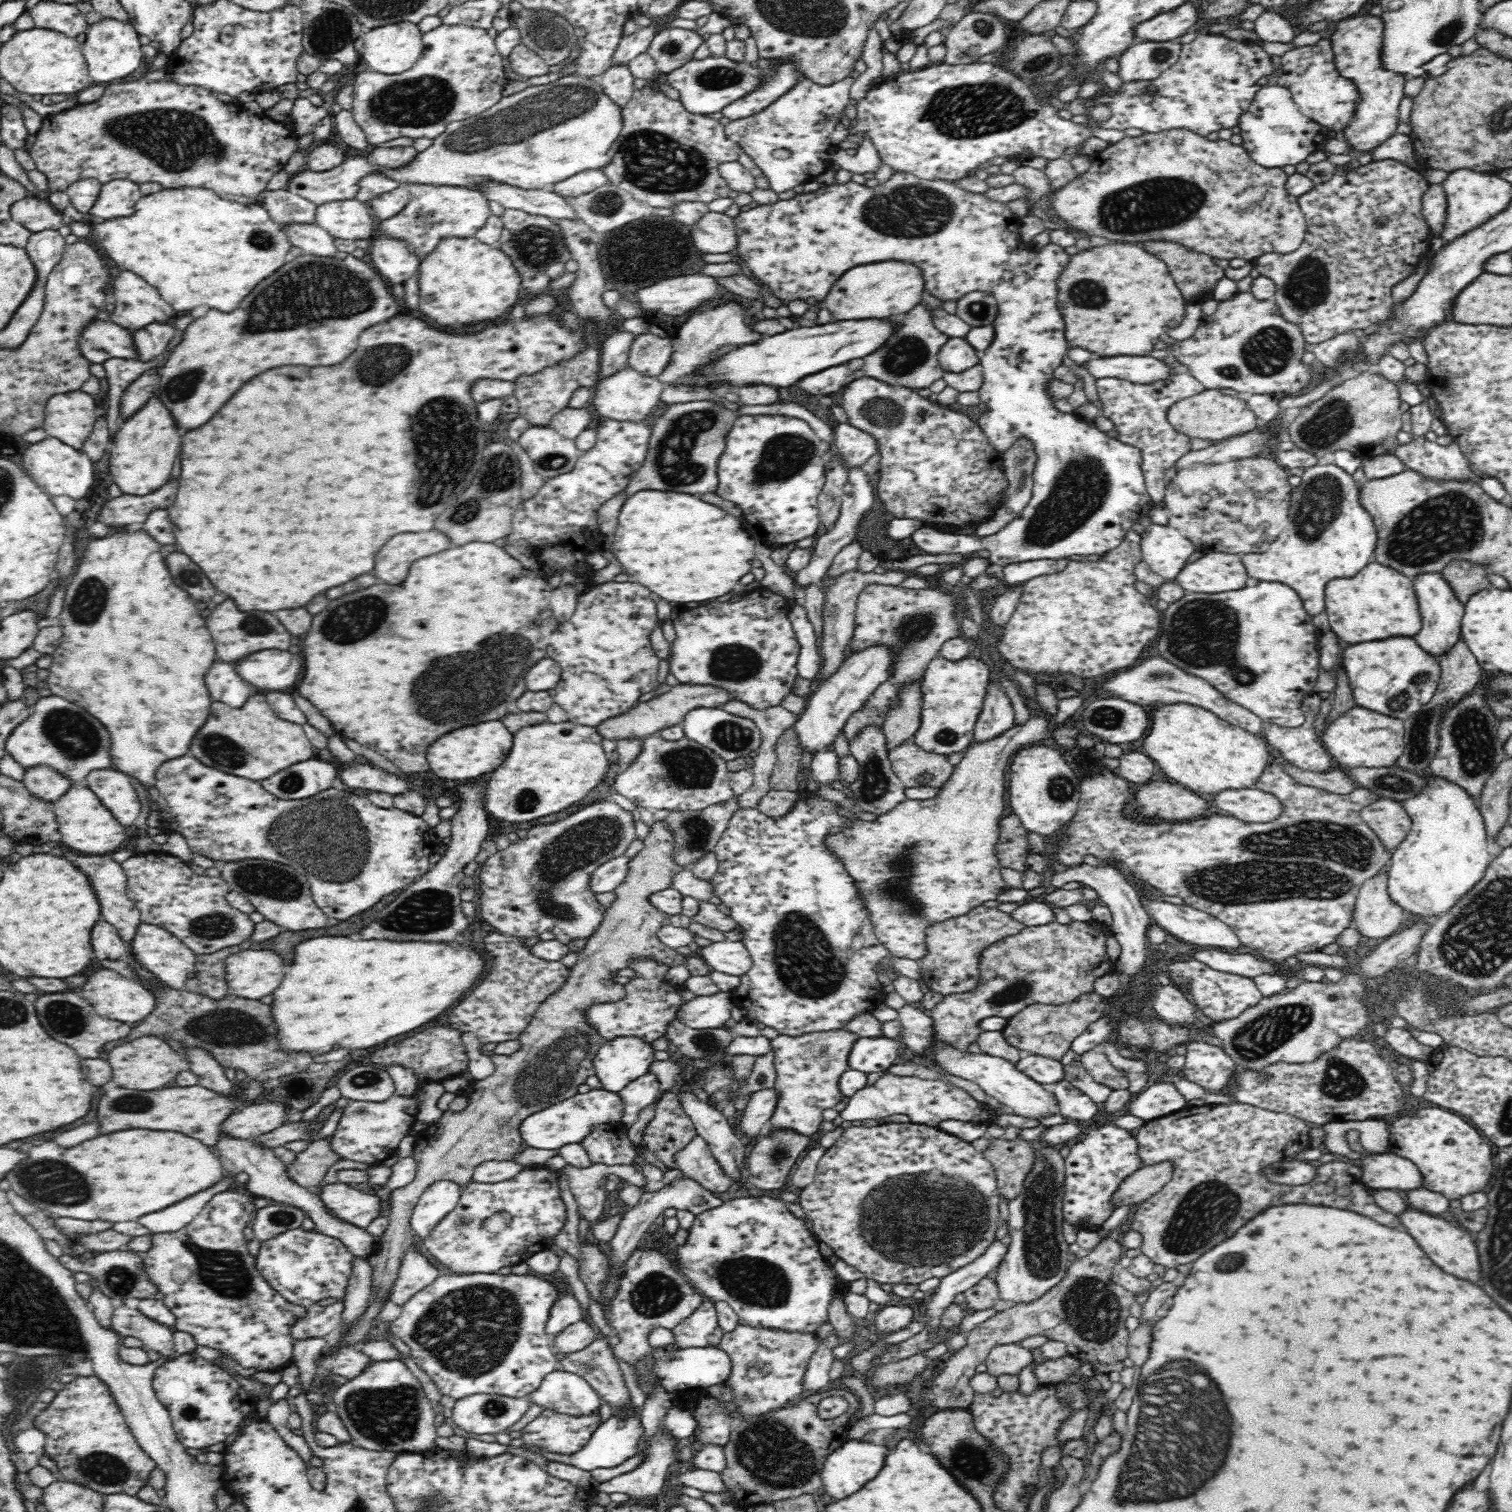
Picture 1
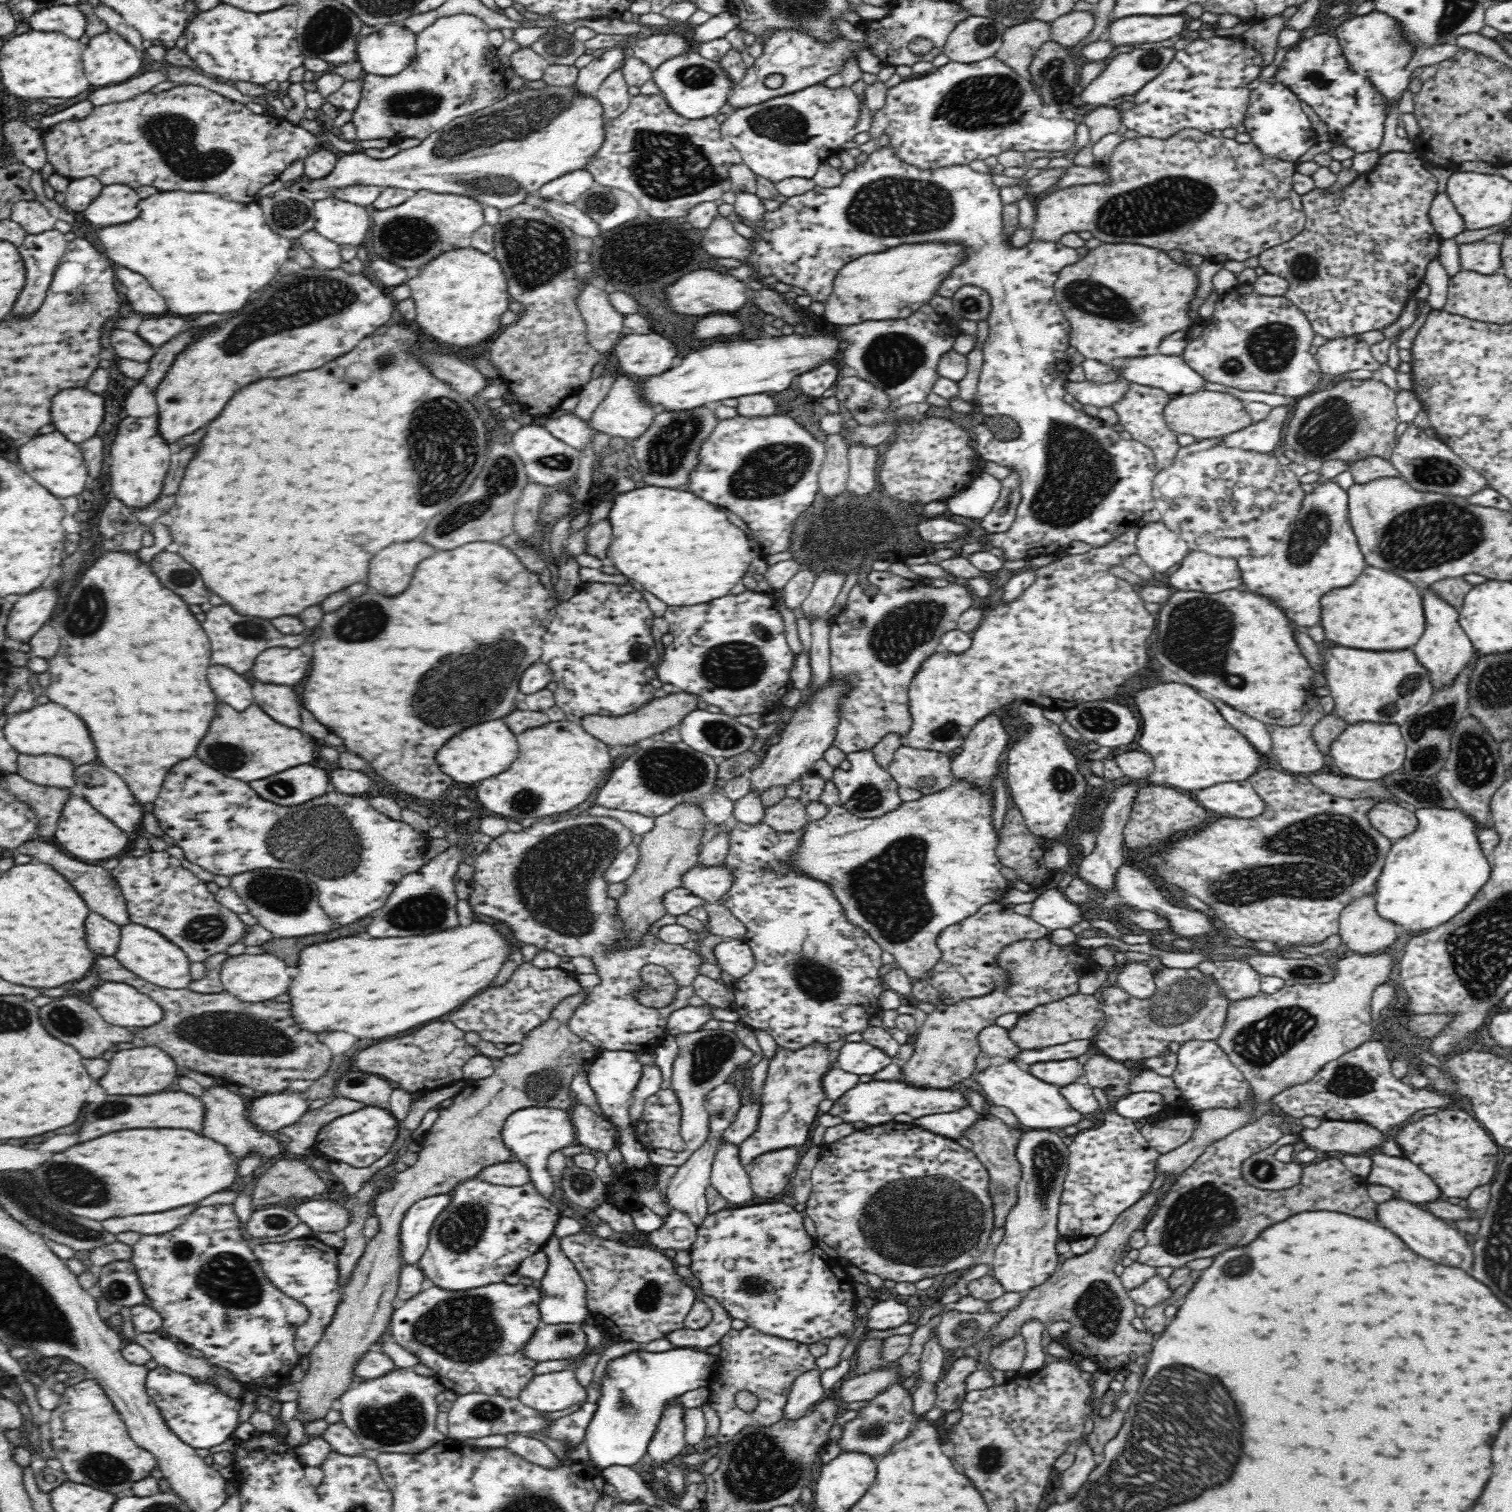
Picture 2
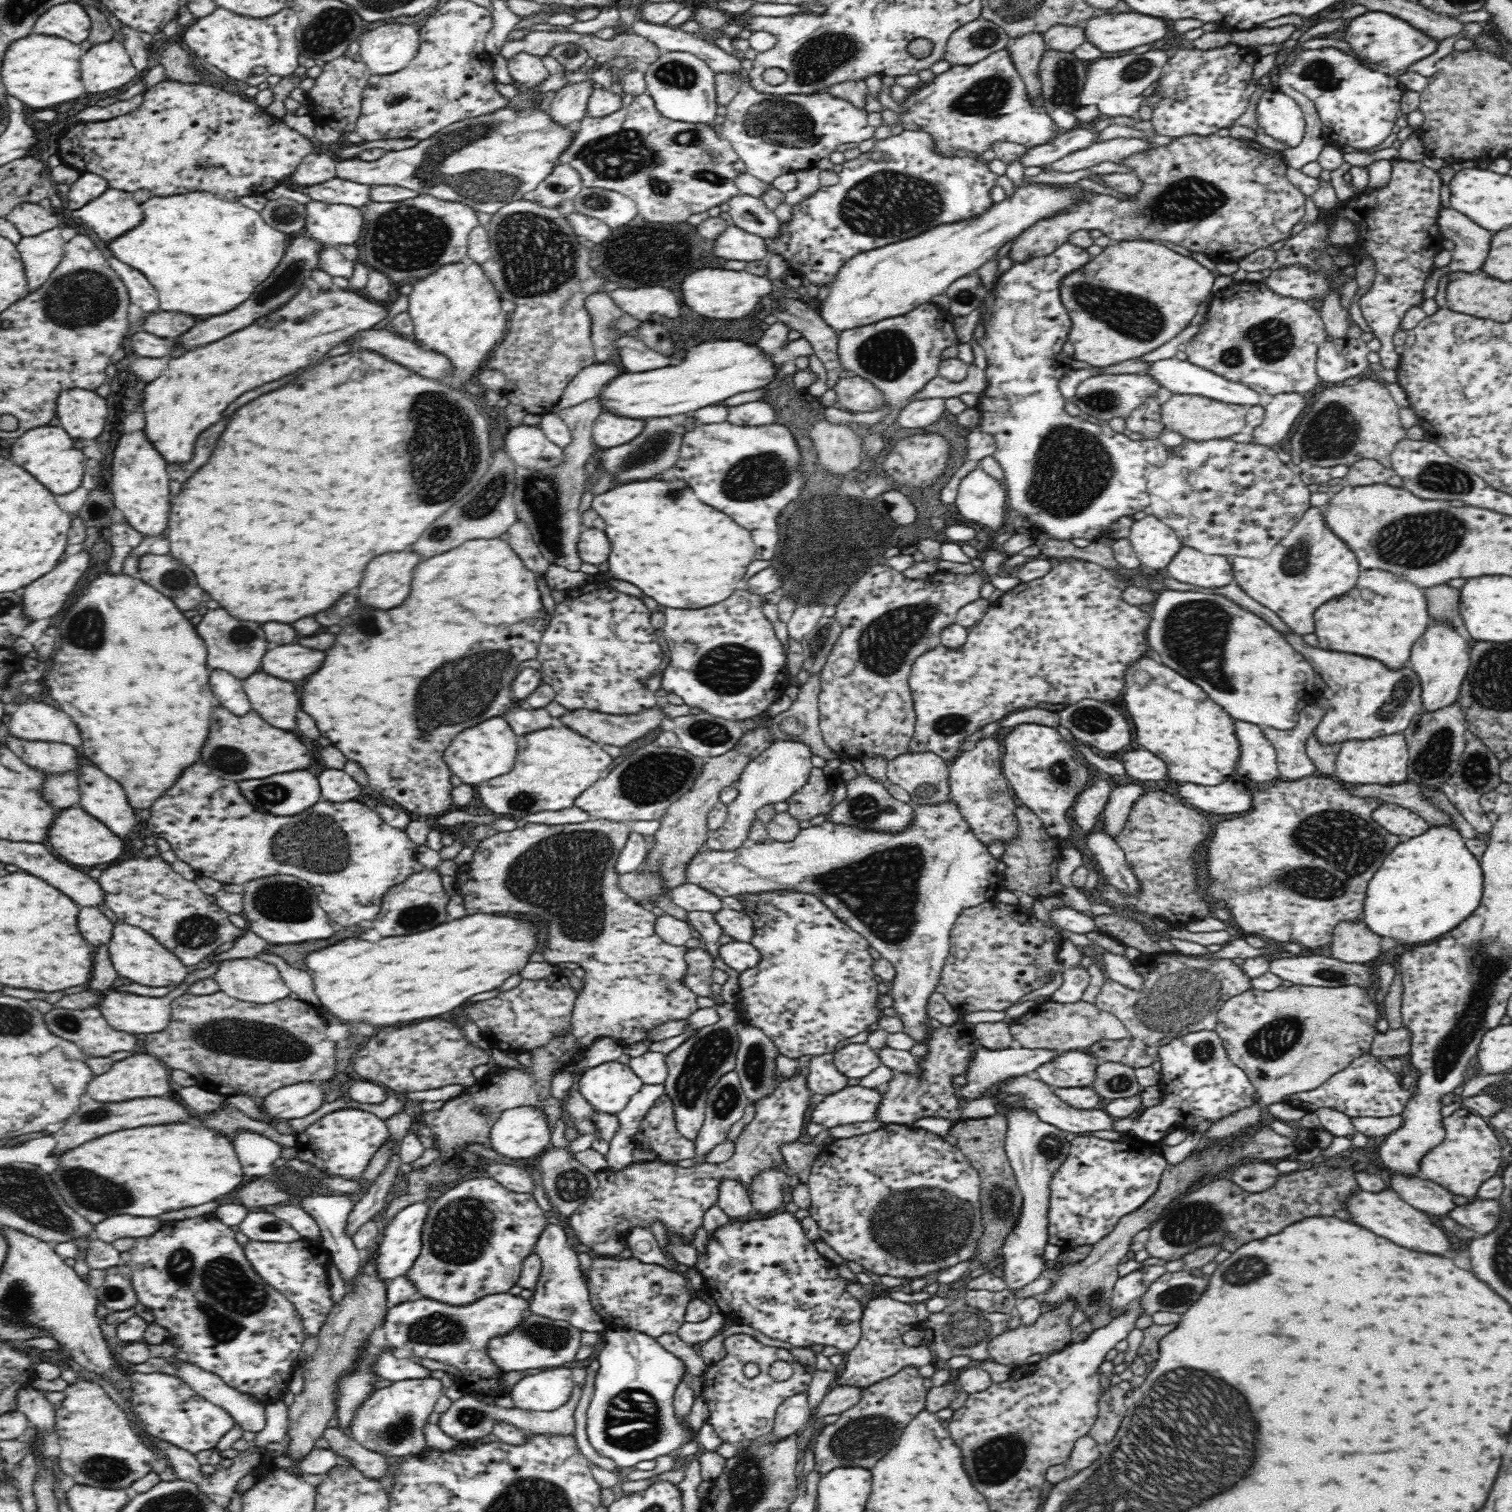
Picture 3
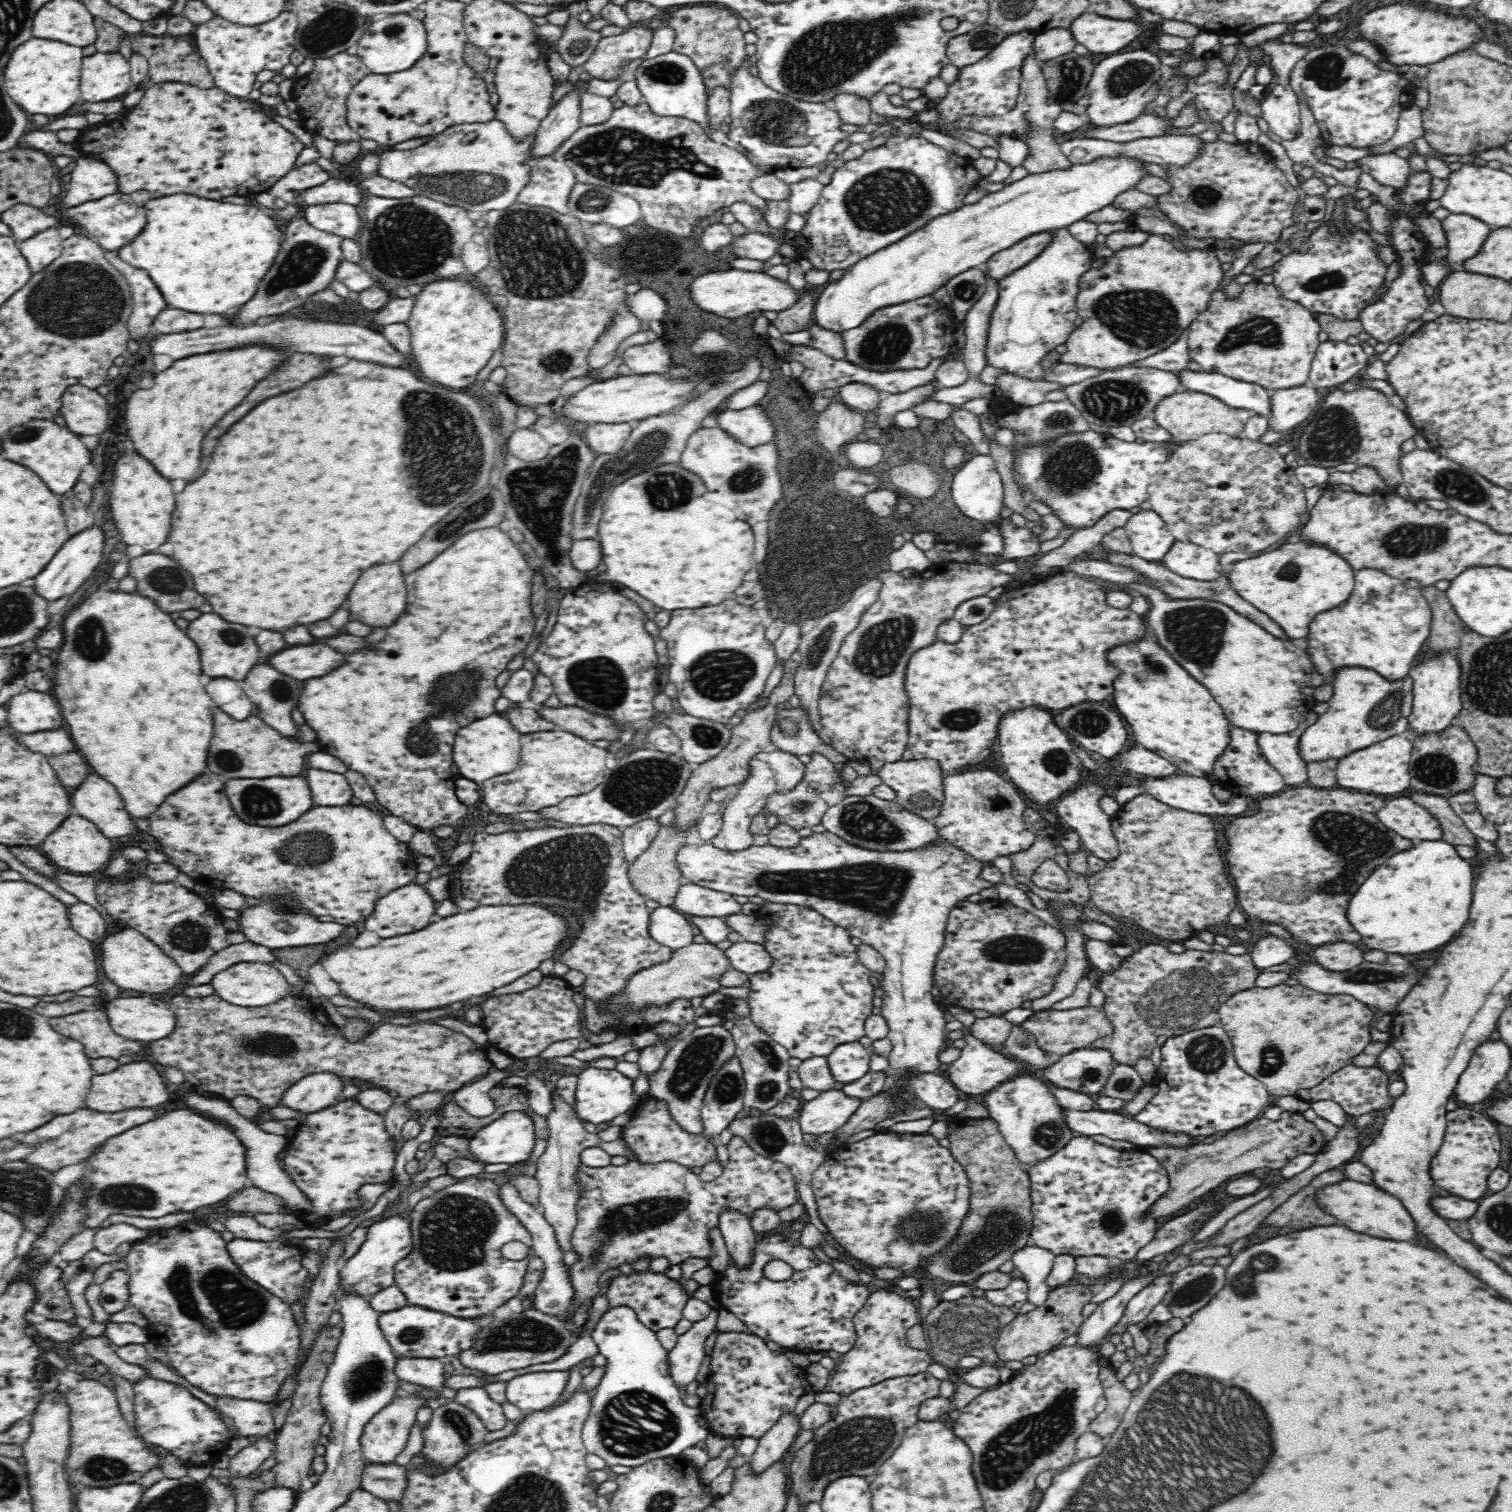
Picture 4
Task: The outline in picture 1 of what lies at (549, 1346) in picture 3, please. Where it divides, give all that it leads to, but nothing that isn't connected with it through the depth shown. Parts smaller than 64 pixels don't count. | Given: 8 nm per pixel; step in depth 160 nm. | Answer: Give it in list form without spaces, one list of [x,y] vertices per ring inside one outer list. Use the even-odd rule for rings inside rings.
[[[587,1317],[567,1326],[560,1334],[557,1334],[554,1338],[553,1349],[555,1352],[566,1352],[566,1354],[581,1351],[594,1340],[597,1333],[597,1328]]]

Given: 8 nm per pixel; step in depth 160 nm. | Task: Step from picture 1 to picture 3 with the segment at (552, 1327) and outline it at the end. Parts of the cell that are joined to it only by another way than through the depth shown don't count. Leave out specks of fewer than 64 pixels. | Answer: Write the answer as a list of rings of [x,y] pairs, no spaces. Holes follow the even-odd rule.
[[[548,1223],[535,1244],[535,1253],[541,1258],[542,1270],[534,1295],[530,1297],[530,1310],[537,1315],[552,1320],[565,1320],[584,1332],[600,1332],[608,1328],[590,1303],[587,1282],[582,1278],[582,1270],[576,1252],[568,1245],[567,1231],[554,1223]]]

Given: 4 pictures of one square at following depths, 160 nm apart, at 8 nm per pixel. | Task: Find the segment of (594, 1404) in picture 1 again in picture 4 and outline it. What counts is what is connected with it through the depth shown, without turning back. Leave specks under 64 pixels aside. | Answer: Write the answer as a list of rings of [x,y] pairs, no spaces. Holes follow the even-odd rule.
[[[568,1368],[515,1376],[506,1383],[507,1401],[525,1414],[544,1411],[560,1398],[571,1374],[572,1368]]]

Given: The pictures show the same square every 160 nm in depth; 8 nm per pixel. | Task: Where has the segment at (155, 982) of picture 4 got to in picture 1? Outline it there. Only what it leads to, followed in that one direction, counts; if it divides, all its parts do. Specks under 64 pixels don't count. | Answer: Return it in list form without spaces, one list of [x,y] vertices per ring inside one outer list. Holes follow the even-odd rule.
[[[142,923],[136,930],[136,936],[131,944],[131,950],[135,959],[147,968],[156,978],[165,982],[168,987],[174,990],[184,990],[184,984],[188,980],[188,974],[195,972],[197,954],[192,952],[186,944],[175,934],[168,932],[164,927],[156,926],[152,923]]]

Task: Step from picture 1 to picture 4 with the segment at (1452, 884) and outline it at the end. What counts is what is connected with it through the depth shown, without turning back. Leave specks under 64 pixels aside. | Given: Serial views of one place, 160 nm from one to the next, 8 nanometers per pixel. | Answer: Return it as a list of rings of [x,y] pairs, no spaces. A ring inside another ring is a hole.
[[[1443,838],[1416,841],[1408,850],[1393,854],[1384,864],[1376,867],[1370,878],[1354,894],[1354,898],[1350,899],[1348,920],[1362,934],[1362,940],[1368,948],[1394,954],[1430,952],[1448,944],[1468,922],[1473,888],[1472,865],[1458,854],[1452,843]]]

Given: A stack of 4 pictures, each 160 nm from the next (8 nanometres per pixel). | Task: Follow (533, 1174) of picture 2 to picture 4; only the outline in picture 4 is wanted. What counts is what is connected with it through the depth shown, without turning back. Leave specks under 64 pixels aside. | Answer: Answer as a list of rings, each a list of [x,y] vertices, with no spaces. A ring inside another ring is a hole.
[[[523,1110],[504,1113],[499,1119],[494,1120],[488,1126],[484,1126],[469,1141],[470,1152],[478,1160],[481,1160],[484,1165],[498,1164],[498,1162],[505,1162],[512,1165],[526,1161],[531,1155],[537,1153],[538,1145],[534,1121]]]

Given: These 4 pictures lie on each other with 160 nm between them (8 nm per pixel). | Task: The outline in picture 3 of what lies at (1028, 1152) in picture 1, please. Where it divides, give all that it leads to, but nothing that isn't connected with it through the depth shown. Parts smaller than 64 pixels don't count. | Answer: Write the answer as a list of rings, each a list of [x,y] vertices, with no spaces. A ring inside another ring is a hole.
[[[996,1114],[988,1118],[961,1118],[956,1120],[949,1132],[950,1136],[958,1140],[958,1149],[964,1153],[981,1176],[981,1206],[985,1233],[980,1237],[973,1259],[981,1258],[982,1262],[990,1262],[997,1256],[994,1252],[1004,1244],[1004,1238],[1008,1236],[1019,1216],[1023,1202],[1017,1178],[1005,1152],[1007,1130],[1007,1118],[1002,1114]]]

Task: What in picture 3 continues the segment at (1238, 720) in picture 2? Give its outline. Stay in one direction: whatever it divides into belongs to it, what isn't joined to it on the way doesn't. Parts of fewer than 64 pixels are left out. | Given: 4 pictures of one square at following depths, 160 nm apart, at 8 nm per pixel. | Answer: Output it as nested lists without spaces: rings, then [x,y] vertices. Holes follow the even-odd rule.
[[[1234,722],[1241,744],[1241,755],[1236,778],[1253,786],[1280,778],[1276,749],[1265,737],[1263,727],[1250,722]]]

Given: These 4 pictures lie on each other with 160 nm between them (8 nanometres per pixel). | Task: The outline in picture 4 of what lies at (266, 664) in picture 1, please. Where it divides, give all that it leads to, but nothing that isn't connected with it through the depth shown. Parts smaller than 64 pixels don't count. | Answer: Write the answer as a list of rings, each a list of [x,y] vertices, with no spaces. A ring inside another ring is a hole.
[[[324,644],[292,646],[288,650],[274,654],[268,662],[286,676],[308,680],[308,678],[320,678],[330,670],[334,670],[336,666],[340,666],[340,662],[344,662],[344,654]]]

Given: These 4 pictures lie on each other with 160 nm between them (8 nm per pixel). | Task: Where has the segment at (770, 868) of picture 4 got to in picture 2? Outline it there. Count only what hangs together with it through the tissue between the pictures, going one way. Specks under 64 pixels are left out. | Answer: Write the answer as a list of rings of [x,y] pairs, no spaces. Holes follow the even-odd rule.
[[[955,778],[954,782],[944,790],[938,790],[932,794],[922,795],[922,798],[913,802],[902,802],[898,808],[882,814],[882,816],[874,816],[870,818],[860,818],[850,813],[839,803],[830,807],[830,811],[819,820],[810,820],[805,826],[802,842],[800,843],[797,853],[793,854],[791,864],[812,878],[820,879],[827,882],[834,891],[836,898],[845,910],[848,920],[865,930],[872,939],[874,939],[882,950],[890,952],[894,956],[895,961],[901,965],[901,969],[907,972],[907,975],[913,979],[923,978],[927,972],[938,962],[940,958],[940,949],[936,946],[936,938],[938,934],[952,924],[963,921],[965,918],[976,914],[980,906],[990,904],[991,902],[1001,902],[1002,898],[1008,892],[1010,887],[1006,884],[1006,880],[1002,877],[1000,868],[1003,864],[999,861],[996,851],[999,843],[999,834],[995,829],[993,819],[994,810],[996,810],[996,800],[994,792],[980,789],[981,786],[968,782],[965,778]],[[697,864],[683,874],[681,881],[681,886],[692,894],[706,903],[714,903],[732,886],[732,869],[724,864],[711,867]]]

